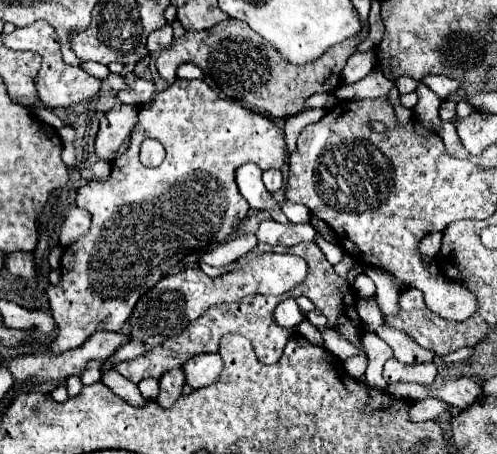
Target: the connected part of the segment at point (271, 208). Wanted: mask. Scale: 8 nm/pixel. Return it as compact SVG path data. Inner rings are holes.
M242 165L236 171L236 183L238 189L242 193L242 197L248 201L248 205L252 209L264 209L272 215L274 221L278 223L288 223L286 215L280 211L280 207L274 203L272 195L266 191L264 183L262 183L262 169L258 165Z

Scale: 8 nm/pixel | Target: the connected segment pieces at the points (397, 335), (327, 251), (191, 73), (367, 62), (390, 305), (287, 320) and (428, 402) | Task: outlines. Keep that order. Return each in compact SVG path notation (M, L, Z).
M380 325L376 329L376 335L382 337L392 349L394 349L394 357L404 363L404 365L414 365L414 363L430 363L434 359L434 353L432 351L426 351L418 345L414 345L414 341L402 333L402 331L396 331L392 327L386 327L386 325Z
M318 233L318 237L316 237L316 243L318 243L318 247L322 249L322 253L326 255L326 259L328 259L332 265L340 263L340 259L342 259L342 247L340 247L340 245L330 245L326 239L322 239L320 233Z
M184 63L178 67L178 77L182 79L198 79L202 77L202 71L194 63Z
M372 51L354 53L348 57L348 61L344 65L342 79L344 79L344 83L356 83L356 81L364 79L372 69L374 69L374 53Z
M364 267L364 273L374 281L376 285L376 301L382 307L384 313L398 311L396 305L396 287L394 287L394 275L386 273L380 267Z
M286 299L286 301L278 303L278 307L274 309L272 317L274 317L274 323L276 323L276 325L280 325L280 327L288 327L288 329L296 327L296 325L304 319L294 299Z
M422 399L422 401L414 401L410 411L408 411L408 421L428 421L428 419L436 419L440 415L450 413L450 405L438 399Z

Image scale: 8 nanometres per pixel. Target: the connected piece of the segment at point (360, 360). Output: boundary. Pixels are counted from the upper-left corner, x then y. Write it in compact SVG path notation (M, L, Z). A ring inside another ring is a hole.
M358 355L358 357L352 357L352 359L346 359L344 361L344 369L350 377L358 379L360 375L364 375L366 371L366 355Z

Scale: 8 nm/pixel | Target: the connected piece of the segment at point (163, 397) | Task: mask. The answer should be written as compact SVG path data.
M172 369L166 375L162 375L160 379L160 395L156 397L156 403L162 409L170 409L170 405L174 405L174 401L182 395L182 387L184 387L184 375L182 369Z

